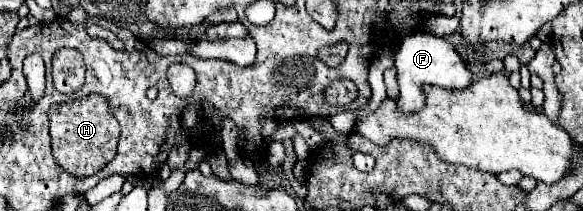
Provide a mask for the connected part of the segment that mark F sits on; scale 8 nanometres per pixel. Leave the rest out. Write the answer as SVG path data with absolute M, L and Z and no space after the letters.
M411 33L407 35L399 47L395 49L395 67L399 71L399 111L415 113L425 105L425 95L421 91L423 85L437 85L441 89L465 89L473 83L473 71L455 51L455 47L437 35L431 33Z

